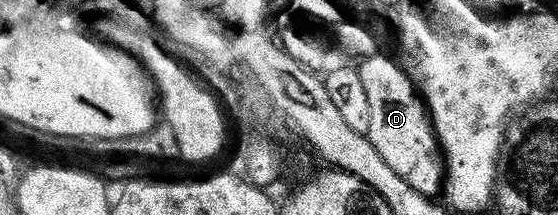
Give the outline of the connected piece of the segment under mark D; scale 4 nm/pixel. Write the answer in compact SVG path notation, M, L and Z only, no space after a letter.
M377 52L369 58L359 59L358 71L363 91L366 92L367 107L370 108L368 139L378 151L378 156L388 167L398 172L410 188L429 196L441 193L444 175L444 159L436 132L432 129L432 120L428 117L420 91L413 84L411 76L404 71L403 65L383 52Z

